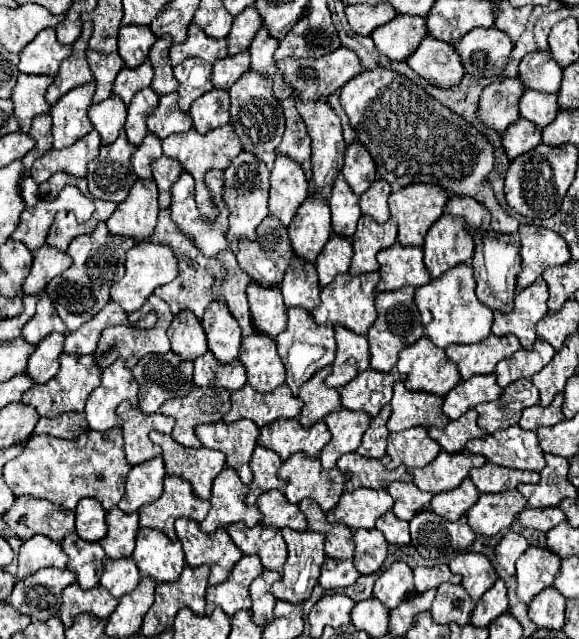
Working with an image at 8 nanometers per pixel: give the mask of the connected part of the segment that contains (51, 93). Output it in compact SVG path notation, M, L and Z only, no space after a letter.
M84 22L82 24L80 38L72 46L74 48L72 54L66 60L62 60L60 72L56 74L54 82L48 86L46 100L50 104L54 104L58 98L62 98L72 88L82 86L82 84L88 84L94 78L92 76L92 70L88 66L88 60L86 60L86 50L88 50L90 36L92 36L92 22Z

